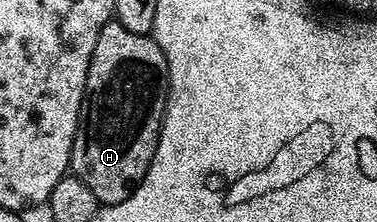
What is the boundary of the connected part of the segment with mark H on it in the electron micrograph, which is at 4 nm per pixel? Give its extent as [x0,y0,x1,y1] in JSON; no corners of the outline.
[69,19,169,205]

